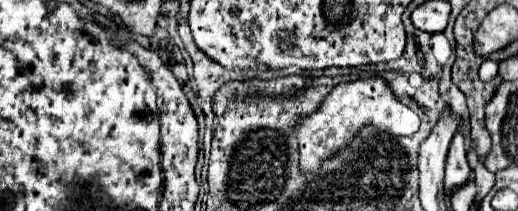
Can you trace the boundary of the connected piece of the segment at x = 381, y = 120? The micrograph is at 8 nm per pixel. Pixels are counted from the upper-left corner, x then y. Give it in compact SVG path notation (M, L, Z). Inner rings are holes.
M381 77L373 79L357 79L351 83L337 85L319 111L311 113L309 117L301 119L295 127L297 141L299 141L299 155L301 155L301 171L311 173L321 167L321 161L347 147L363 125L373 123L373 127L381 131L389 131L393 135L413 135L419 129L419 117L415 111L405 107L389 89L387 81Z

